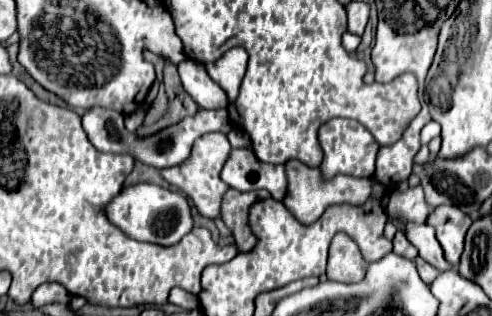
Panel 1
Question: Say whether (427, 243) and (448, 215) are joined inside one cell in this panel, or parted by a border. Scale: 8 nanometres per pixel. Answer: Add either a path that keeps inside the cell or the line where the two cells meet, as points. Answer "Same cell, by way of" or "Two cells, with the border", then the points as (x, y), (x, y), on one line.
Two cells, with the border (427, 221), (428, 225), (431, 225), (432, 229), (436, 230), (436, 237), (443, 249), (444, 257), (452, 267)

